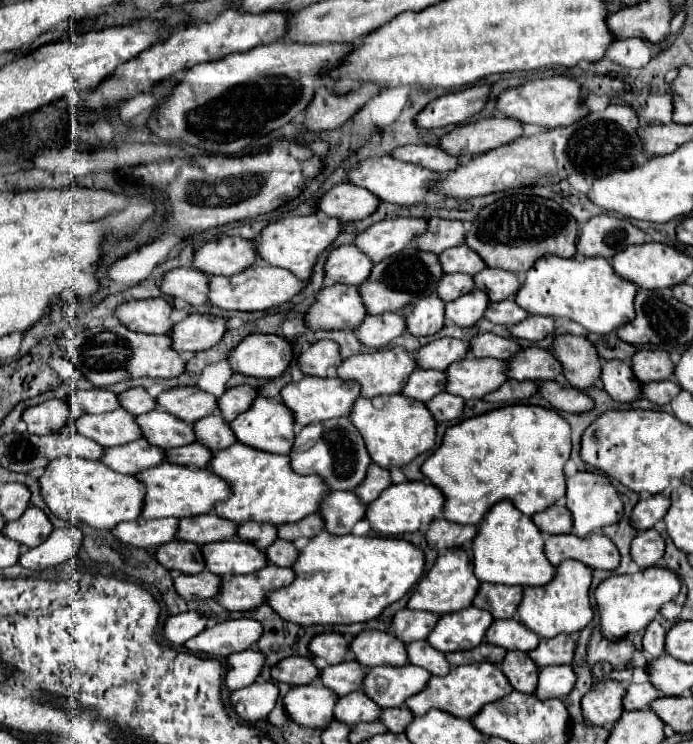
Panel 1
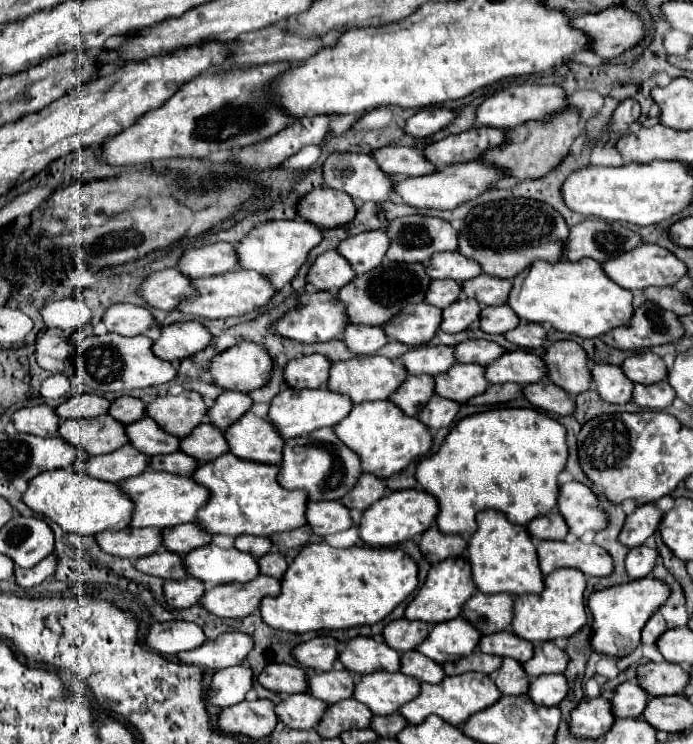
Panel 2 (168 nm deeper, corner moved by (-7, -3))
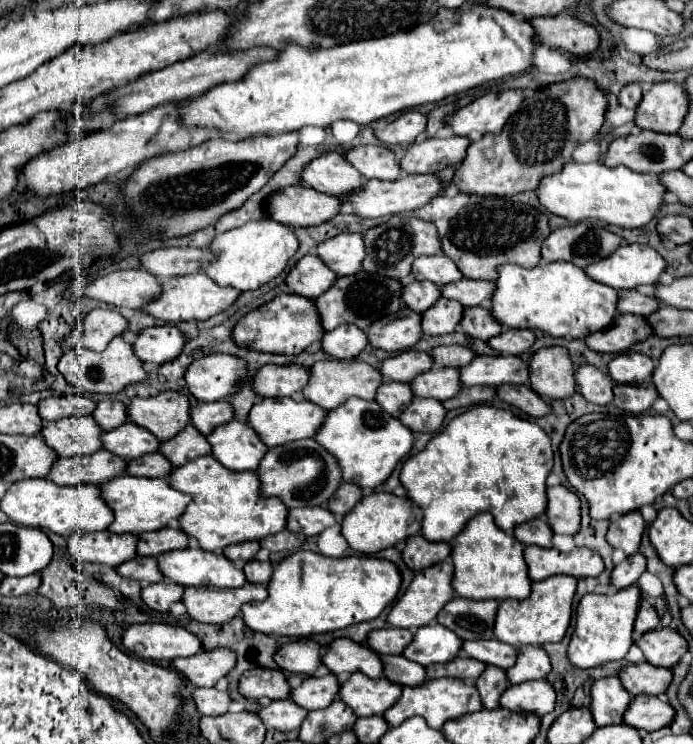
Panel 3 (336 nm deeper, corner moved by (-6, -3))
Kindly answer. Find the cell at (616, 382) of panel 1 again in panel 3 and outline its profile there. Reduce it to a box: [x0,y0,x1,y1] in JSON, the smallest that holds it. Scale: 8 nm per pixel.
[575,365,613,405]

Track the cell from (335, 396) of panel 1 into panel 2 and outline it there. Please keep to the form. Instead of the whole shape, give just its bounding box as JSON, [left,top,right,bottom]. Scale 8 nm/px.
[268,389,352,439]

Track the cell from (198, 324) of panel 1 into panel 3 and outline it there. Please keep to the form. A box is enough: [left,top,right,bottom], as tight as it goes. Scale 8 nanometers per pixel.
[133,325,187,365]

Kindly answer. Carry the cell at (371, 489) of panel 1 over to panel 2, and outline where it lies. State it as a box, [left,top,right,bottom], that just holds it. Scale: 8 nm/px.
[342,473,386,511]

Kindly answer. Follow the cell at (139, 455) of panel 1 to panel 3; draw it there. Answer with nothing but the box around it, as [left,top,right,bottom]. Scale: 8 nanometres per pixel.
[49,449,127,485]

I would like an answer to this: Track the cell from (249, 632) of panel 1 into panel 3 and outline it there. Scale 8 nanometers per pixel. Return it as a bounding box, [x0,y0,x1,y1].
[173,647,237,687]

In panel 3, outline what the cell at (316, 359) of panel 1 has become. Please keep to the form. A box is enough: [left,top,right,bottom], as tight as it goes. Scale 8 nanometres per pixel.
[253,365,309,397]

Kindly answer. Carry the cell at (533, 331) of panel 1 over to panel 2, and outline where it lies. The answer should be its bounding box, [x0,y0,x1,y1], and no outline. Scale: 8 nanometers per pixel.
[504,323,546,349]

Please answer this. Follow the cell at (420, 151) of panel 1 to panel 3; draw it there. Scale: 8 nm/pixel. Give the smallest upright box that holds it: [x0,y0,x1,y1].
[347,145,403,179]

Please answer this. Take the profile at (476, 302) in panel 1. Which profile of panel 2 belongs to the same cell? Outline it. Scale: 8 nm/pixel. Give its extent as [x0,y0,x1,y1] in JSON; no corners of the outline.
[442,299,480,333]

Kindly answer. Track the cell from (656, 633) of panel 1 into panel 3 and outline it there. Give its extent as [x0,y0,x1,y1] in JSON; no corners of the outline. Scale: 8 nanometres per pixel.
[635,599,659,639]

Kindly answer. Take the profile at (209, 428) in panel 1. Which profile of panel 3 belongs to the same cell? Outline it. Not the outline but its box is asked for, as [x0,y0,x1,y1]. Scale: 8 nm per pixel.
[161,423,211,465]

